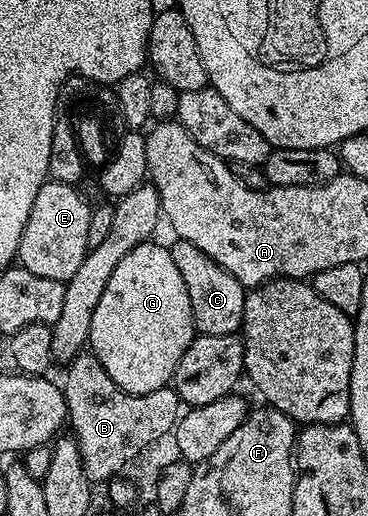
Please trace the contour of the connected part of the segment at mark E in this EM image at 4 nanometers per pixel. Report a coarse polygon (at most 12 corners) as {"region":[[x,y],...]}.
{"region":[[75,185],[36,192],[17,261],[67,282],[86,258],[92,207]]}

